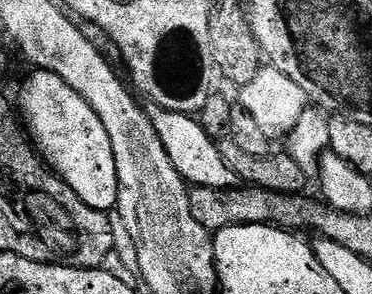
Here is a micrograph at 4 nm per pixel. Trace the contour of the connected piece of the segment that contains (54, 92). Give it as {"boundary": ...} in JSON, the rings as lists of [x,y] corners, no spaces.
{"boundary":[[[37,69],[32,73],[34,75],[21,87],[21,107],[19,103],[19,115],[23,120],[24,126],[27,128],[27,134],[33,146],[37,148],[41,158],[49,164],[50,168],[52,168],[56,174],[60,175],[61,180],[76,193],[79,197],[79,201],[91,205],[91,209],[99,209],[106,213],[112,212],[117,205],[117,170],[115,169],[115,153],[111,153],[111,137],[107,137],[107,129],[103,129],[103,121],[99,121],[99,113],[95,113],[95,109],[91,109],[91,105],[87,105],[87,101],[83,96],[79,93],[75,93],[75,89],[71,89],[71,85],[67,85],[63,81],[63,77],[59,77],[53,71]]]}

